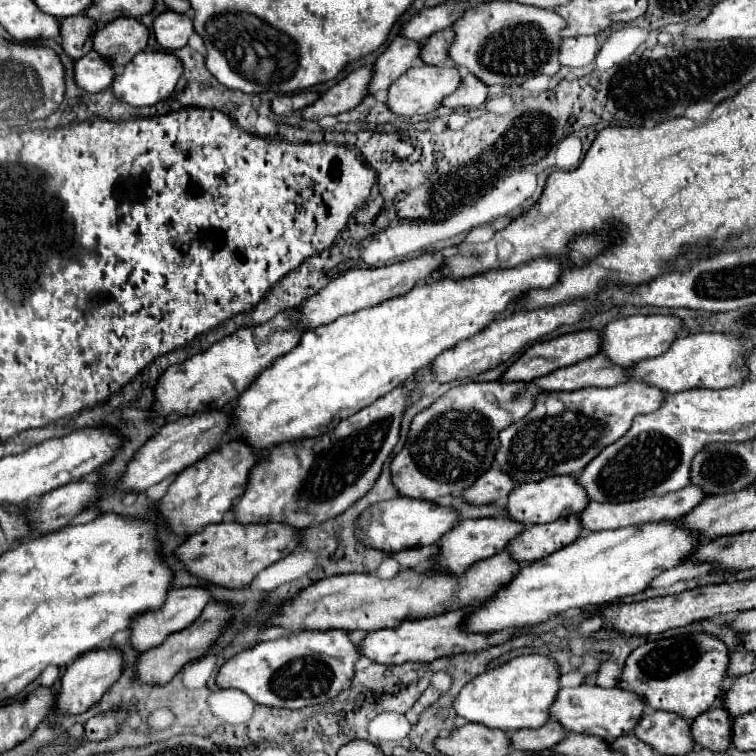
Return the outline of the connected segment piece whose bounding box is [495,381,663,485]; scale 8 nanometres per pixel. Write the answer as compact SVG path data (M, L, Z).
M629 381L607 389L589 387L573 393L539 395L533 409L523 419L499 433L495 465L517 485L555 475L575 477L603 447L625 435L637 415L657 411L661 401L663 395L655 387L641 387L641 383Z

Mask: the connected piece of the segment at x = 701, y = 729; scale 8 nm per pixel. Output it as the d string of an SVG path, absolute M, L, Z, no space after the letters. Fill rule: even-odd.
M711 707L693 721L691 731L695 743L703 745L705 749L725 751L725 747L733 745L731 727L733 727L733 717L725 711L725 707Z

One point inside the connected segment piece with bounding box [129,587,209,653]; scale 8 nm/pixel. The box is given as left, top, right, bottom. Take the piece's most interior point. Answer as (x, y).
(182, 606)

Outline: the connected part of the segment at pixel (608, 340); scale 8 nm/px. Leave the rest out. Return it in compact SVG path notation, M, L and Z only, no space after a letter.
M633 315L625 319L611 321L601 331L599 353L609 359L613 365L627 367L629 363L637 363L647 357L657 357L669 349L669 343L681 331L681 319L673 319L671 315Z

